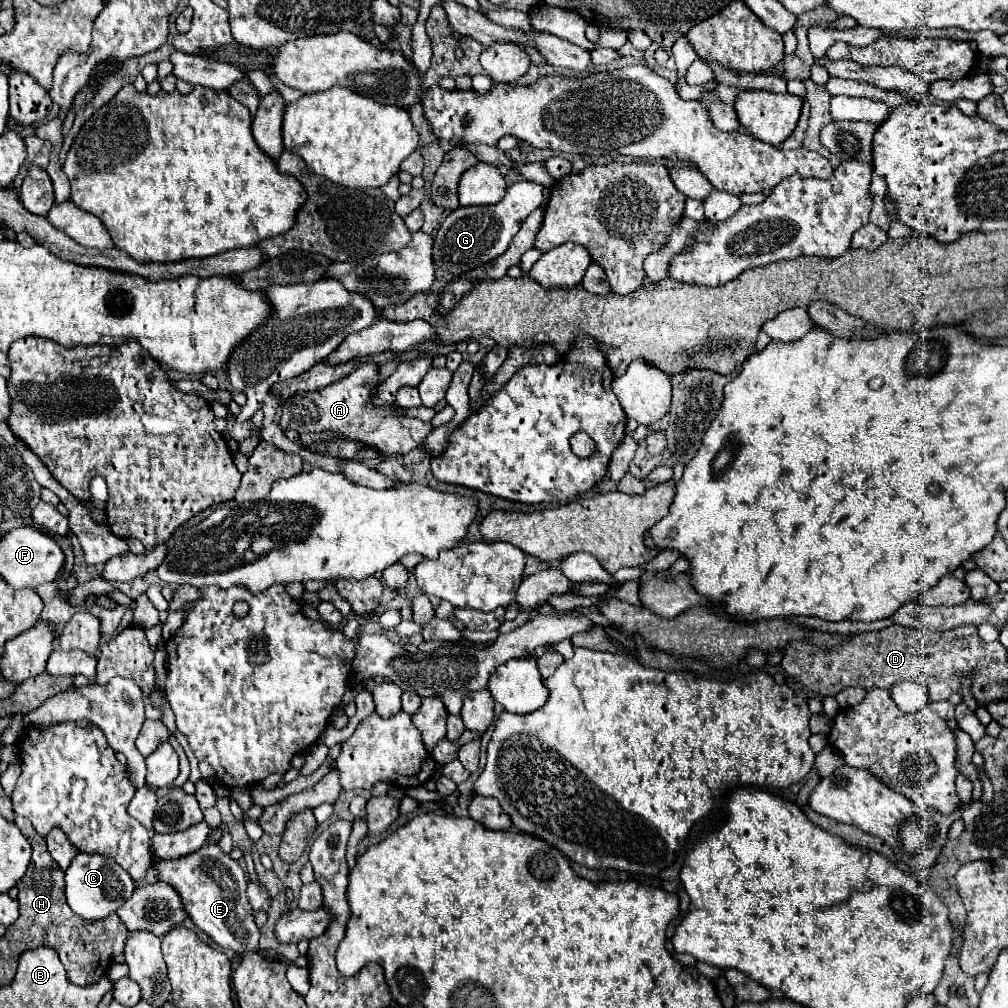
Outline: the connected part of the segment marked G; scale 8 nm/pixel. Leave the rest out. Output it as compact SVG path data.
M521 180L521 182L511 184L505 198L497 204L471 206L471 208L459 206L445 218L445 222L441 224L441 228L435 236L435 244L433 244L435 264L443 272L461 276L463 272L475 270L477 266L495 260L509 248L509 242L519 232L525 218L535 208L539 208L541 202L543 202L543 186L529 182L529 180Z

